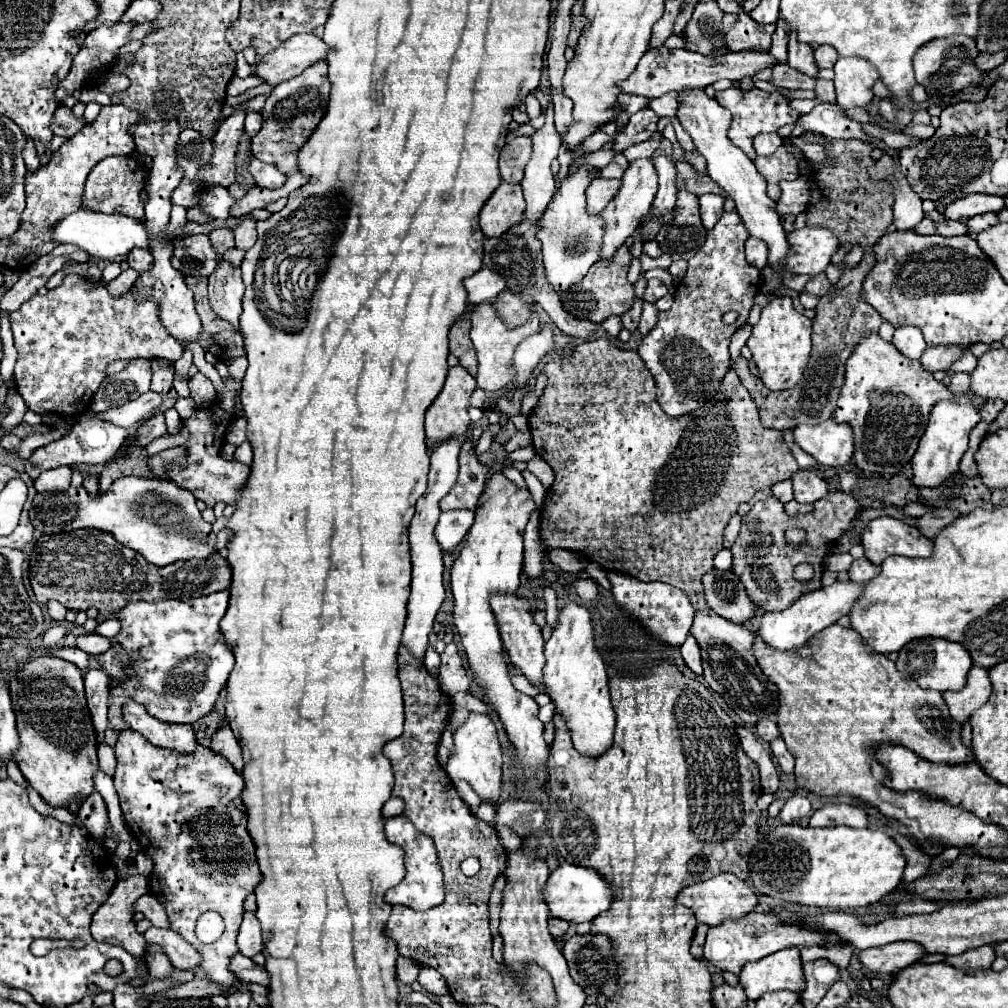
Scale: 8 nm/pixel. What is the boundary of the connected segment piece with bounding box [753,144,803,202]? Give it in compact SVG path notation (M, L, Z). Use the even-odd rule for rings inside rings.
M779 146L779 150L775 150L775 154L771 156L757 156L755 168L759 170L759 174L769 182L767 186L767 196L771 200L779 200L781 196L781 188L779 182L781 180L797 180L799 178L799 162L803 158L803 152L795 146Z

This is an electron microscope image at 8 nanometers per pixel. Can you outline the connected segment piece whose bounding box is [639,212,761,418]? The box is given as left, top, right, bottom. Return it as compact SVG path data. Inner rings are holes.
M725 212L721 216L721 220L715 224L715 228L708 231L703 246L689 260L689 268L681 280L681 286L675 290L673 308L667 312L659 312L657 326L639 344L639 356L643 358L645 366L651 370L651 374L655 378L657 400L659 400L663 412L667 412L673 418L695 412L705 402L715 398L723 376L731 368L729 366L729 340L735 334L735 330L747 322L749 310L755 304L753 298L759 290L759 278L761 278L759 276L761 272L757 268L749 266L745 260L743 246L745 246L747 238L749 238L749 234L747 234L747 228L743 226L743 220L739 218L739 214ZM727 310L739 312L739 318L733 326L725 326L721 322L721 316Z

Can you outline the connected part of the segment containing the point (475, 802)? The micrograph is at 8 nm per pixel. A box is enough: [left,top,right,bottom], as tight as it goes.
[455,780,481,814]

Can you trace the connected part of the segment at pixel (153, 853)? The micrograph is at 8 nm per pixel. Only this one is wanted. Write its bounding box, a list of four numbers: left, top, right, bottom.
[113,730,261,988]

